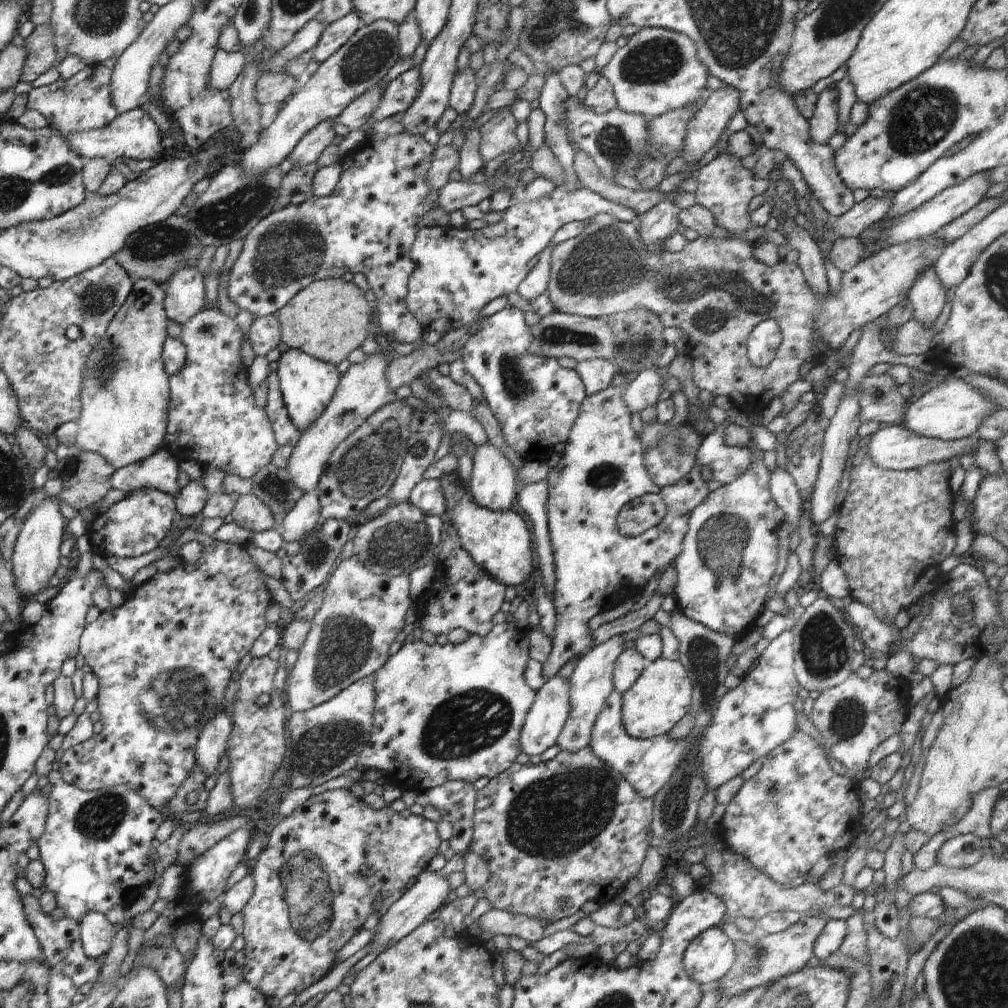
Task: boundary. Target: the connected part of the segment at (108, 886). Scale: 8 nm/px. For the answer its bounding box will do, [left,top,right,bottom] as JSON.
[35,713,165,923]

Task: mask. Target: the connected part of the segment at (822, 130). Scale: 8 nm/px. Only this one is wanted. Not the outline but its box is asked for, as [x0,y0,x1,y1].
[809,84,838,145]

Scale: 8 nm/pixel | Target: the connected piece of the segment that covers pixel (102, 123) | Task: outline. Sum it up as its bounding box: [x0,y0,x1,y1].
[27,63,119,137]

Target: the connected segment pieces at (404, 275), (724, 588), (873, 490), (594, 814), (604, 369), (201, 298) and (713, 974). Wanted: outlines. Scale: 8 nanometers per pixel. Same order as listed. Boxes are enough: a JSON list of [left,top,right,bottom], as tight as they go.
[[228,131,439,344],[673,440,781,635],[834,447,956,623],[469,747,653,923],[575,359,617,396],[163,266,207,326],[682,926,736,987]]

